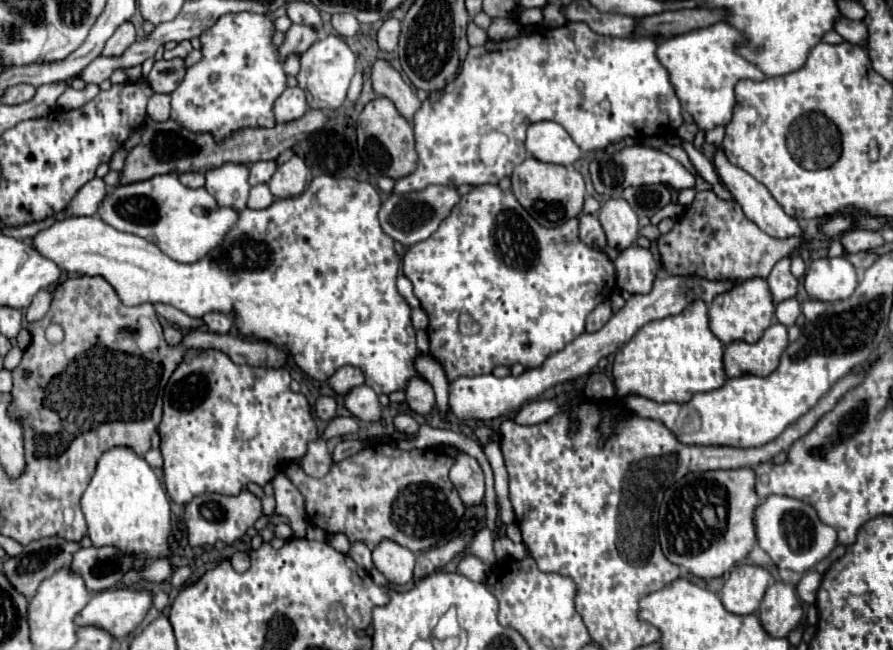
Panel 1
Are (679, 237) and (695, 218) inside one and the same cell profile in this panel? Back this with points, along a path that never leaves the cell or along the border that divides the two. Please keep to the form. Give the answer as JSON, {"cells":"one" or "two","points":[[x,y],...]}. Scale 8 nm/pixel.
{"cells":"one","points":[[686,229]]}

